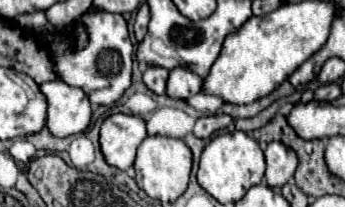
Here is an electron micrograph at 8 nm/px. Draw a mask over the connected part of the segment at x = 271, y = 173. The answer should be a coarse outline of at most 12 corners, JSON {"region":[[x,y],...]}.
{"region":[[268,143],[264,179],[278,189],[296,171],[298,157],[282,143]]}

